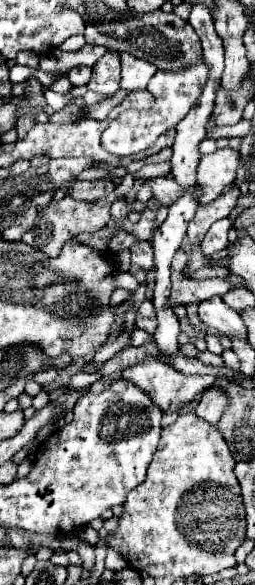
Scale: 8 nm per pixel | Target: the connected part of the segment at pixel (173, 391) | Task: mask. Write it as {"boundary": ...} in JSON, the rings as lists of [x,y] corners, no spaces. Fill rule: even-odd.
{"boundary":[[[147,358],[145,362],[129,368],[123,372],[123,378],[127,382],[133,382],[139,390],[143,390],[145,394],[149,394],[149,398],[153,400],[153,404],[163,410],[163,412],[177,412],[179,408],[183,408],[185,404],[193,402],[193,398],[197,394],[201,394],[203,390],[207,390],[209,386],[215,384],[215,376],[209,376],[209,374],[200,376],[200,375],[191,375],[185,376],[177,370],[173,370],[171,366],[165,366],[165,362],[159,362],[155,358]]]}

